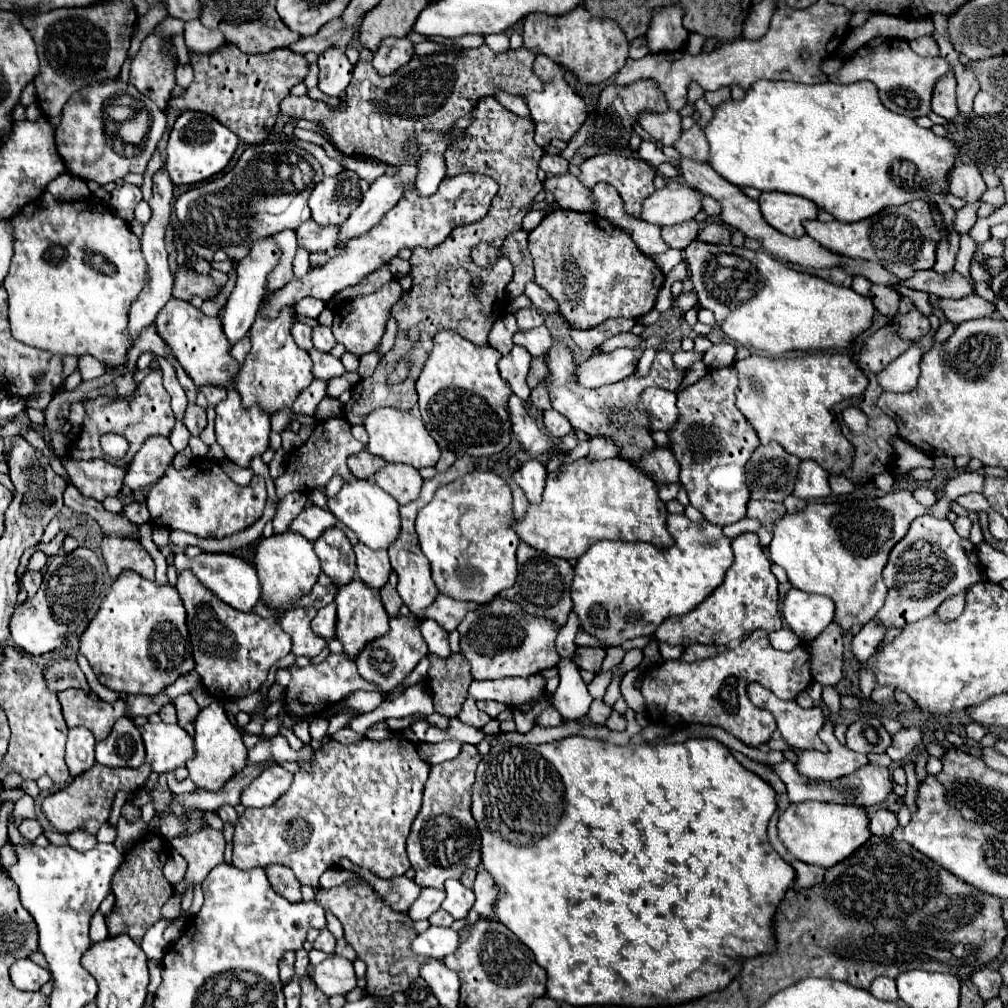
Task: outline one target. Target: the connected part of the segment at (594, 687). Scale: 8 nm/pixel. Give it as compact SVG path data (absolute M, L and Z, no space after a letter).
M608 670L608 672L600 672L600 674L596 674L594 680L588 684L588 692L590 692L590 696L592 696L592 698L602 698L602 696L604 696L604 690L610 686L610 682L612 682L614 676L622 678L622 676L620 676L618 672L614 672L614 670Z

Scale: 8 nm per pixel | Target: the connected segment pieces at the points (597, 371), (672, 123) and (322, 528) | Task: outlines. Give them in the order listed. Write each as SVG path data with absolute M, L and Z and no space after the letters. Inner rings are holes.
M620 348L610 354L594 352L588 360L578 364L576 380L580 386L588 386L588 388L614 384L632 374L642 352L644 350L628 350L628 348Z
M668 110L664 114L642 114L640 126L660 144L674 146L674 142L680 138L680 116L674 110Z
M308 506L290 524L290 530L302 534L310 542L316 542L328 528L334 528L336 524L338 524L338 520L336 520L336 516L332 516L332 512L328 512L328 508Z

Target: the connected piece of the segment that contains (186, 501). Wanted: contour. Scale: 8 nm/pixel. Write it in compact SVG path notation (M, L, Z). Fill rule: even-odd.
M196 460L182 470L170 466L164 476L150 486L146 506L156 526L190 532L198 538L224 538L246 530L262 516L266 506L266 484L264 476L254 476L248 486L238 486L216 462ZM192 500L198 500L198 508L192 506Z

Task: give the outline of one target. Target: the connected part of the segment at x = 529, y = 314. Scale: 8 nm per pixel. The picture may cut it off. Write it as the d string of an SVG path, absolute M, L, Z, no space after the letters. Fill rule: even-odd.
M526 308L526 310L518 310L516 314L516 320L518 320L518 328L524 332L524 330L532 330L532 328L538 328L544 324L544 316L536 310L536 308Z

